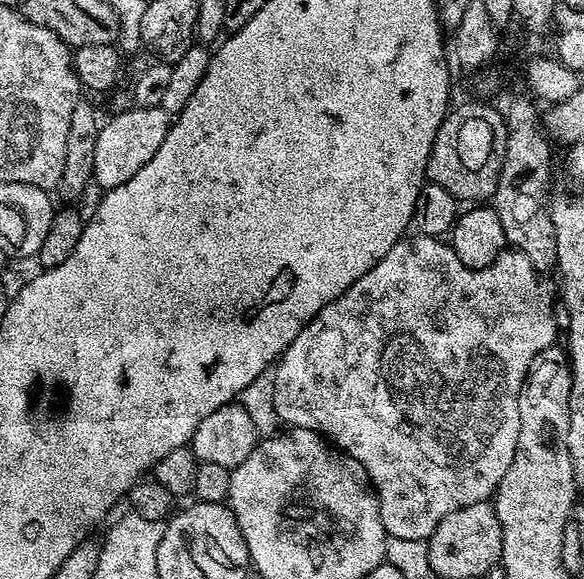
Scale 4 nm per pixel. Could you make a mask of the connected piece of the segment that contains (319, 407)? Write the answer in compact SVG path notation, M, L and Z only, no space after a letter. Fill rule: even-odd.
M408 235L401 238L367 271L367 280L399 280L399 284L423 284L419 292L395 292L395 296L387 296L387 300L371 300L367 308L371 308L371 316L367 316L367 348L363 348L363 356L355 356L355 344L351 344L351 292L345 290L329 306L325 306L308 324L293 338L290 346L283 351L274 365L276 382L274 383L273 405L284 425L292 428L308 428L326 438L339 451L347 453L365 470L371 479L371 486L379 497L381 522L385 526L388 537L393 539L419 539L427 541L437 530L439 520L445 514L453 514L453 510L461 510L465 506L482 504L490 501L495 495L501 478L505 478L505 470L509 470L509 462L513 462L513 454L517 450L517 434L521 434L521 410L519 395L527 377L529 366L537 354L556 343L555 304L553 292L541 281L541 273L535 269L529 258L516 250L504 250L492 264L484 268L470 268L457 258L450 243L434 236Z

